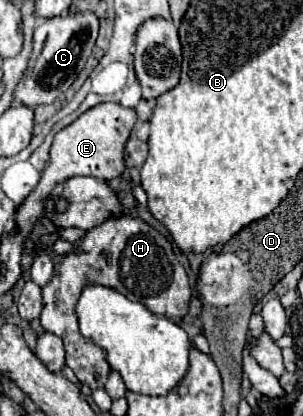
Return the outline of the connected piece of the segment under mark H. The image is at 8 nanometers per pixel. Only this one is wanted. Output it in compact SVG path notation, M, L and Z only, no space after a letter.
M123 214L117 218L109 218L101 226L89 230L77 246L83 250L83 254L67 254L65 260L59 264L55 278L51 278L51 282L43 288L43 312L39 320L47 332L63 340L65 364L75 372L79 382L87 384L91 390L97 390L105 386L111 370L105 362L105 354L101 354L97 346L89 346L89 342L81 338L75 304L83 286L113 286L127 298L149 306L153 314L167 316L171 320L179 320L187 314L191 288L183 266L173 254L171 242L141 218L131 218Z

